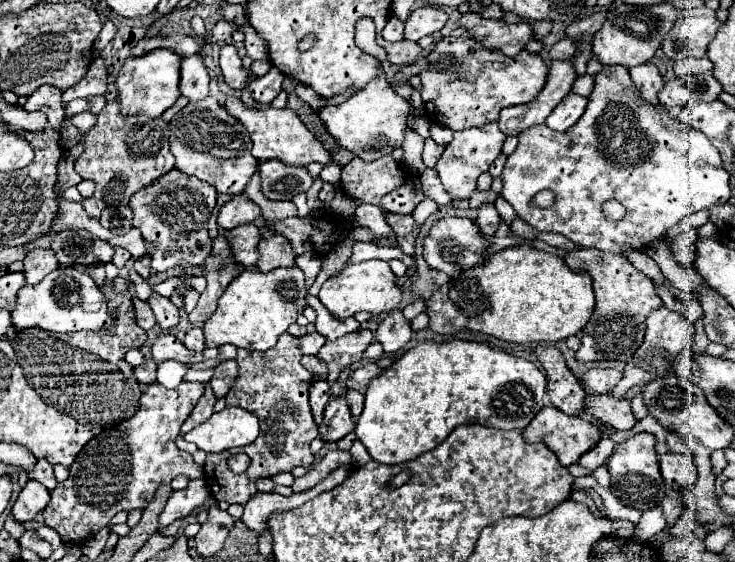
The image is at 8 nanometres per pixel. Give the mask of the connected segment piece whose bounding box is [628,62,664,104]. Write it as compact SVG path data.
M646 62L646 64L642 64L642 66L628 68L628 72L630 72L630 76L632 76L632 82L634 82L636 88L640 90L642 98L648 100L648 102L652 102L652 104L658 104L656 94L658 94L658 90L664 86L664 82L662 82L662 76L660 76L656 64Z

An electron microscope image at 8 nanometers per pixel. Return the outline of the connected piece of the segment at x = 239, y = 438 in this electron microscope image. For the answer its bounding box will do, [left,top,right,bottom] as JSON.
[184,406,258,452]

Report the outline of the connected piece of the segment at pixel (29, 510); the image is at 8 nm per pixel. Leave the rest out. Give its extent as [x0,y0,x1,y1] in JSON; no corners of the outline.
[12,480,50,522]

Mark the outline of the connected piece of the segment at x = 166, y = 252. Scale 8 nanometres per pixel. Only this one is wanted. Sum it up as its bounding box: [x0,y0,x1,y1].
[128,168,216,272]

